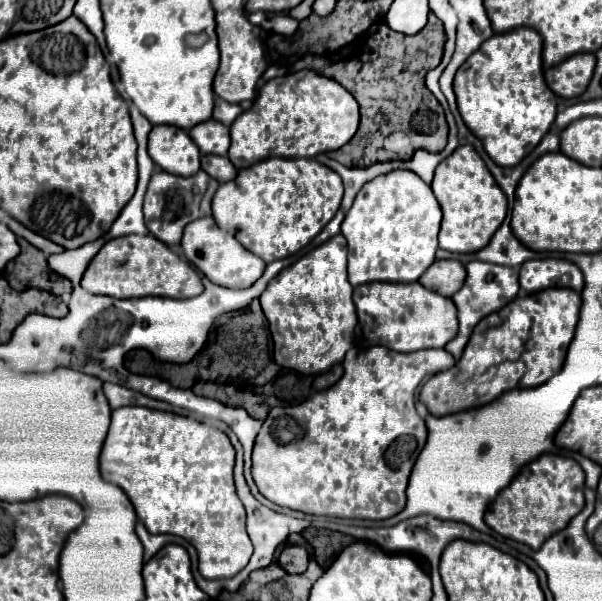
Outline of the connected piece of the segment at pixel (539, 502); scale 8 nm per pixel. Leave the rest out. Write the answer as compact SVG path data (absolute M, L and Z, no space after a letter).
M542 454L534 462L526 464L522 472L504 488L490 504L484 520L500 536L528 544L538 550L544 540L554 532L566 528L566 524L584 508L584 470L572 458L558 454Z

